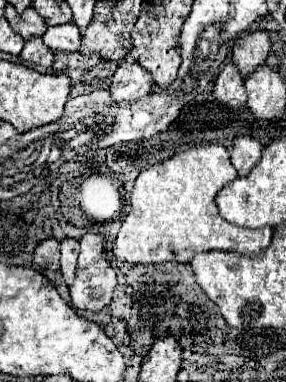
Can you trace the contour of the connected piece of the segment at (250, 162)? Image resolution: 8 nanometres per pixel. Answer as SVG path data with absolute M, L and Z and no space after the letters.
M237 137L231 149L231 163L239 175L247 175L261 159L263 145L253 137Z

